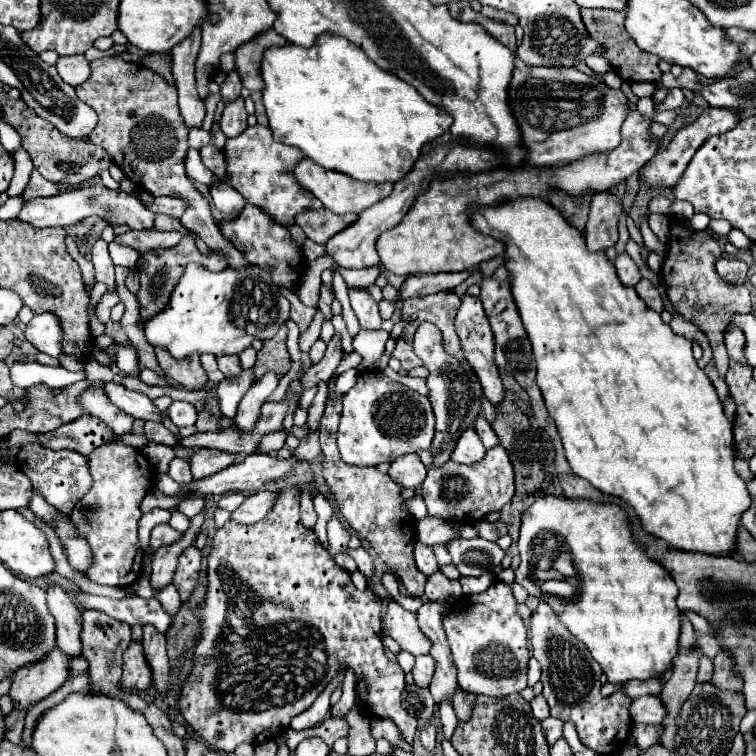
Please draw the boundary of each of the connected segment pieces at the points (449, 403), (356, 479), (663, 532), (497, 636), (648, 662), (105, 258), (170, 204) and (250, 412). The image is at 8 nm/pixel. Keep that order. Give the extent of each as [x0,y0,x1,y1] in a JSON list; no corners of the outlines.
[[415,324,481,468],[319,398,425,596],[471,198,751,556],[443,582,527,696],[519,496,681,684],[91,238,115,288],[147,196,185,218],[235,374,279,430]]

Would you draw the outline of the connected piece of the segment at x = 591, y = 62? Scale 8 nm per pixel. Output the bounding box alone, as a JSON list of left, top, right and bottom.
[585,54,611,74]

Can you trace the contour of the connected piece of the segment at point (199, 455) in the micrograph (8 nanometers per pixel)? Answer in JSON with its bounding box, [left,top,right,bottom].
[191,448,237,480]

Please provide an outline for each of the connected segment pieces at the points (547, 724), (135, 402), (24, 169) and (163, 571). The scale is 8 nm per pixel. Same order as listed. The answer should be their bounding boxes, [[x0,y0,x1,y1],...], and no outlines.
[[541,718,563,744],[105,382,165,422],[7,148,33,196],[151,512,205,590]]

